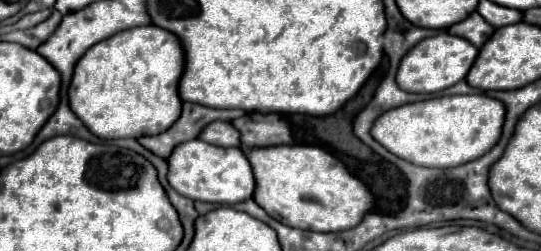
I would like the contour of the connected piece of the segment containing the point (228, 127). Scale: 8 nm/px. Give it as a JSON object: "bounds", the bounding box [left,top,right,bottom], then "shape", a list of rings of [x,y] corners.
{"bounds":[199,121,239,147],"shape":[[[213,121],[211,125],[207,125],[207,129],[203,129],[199,139],[211,145],[219,145],[219,147],[237,147],[239,131],[227,121]]]}

